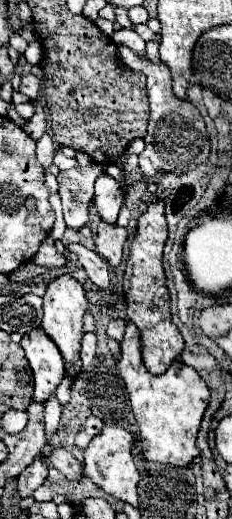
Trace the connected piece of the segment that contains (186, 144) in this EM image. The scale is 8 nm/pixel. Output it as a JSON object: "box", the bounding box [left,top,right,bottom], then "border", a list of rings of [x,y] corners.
{"box":[118,45,211,179],"border":[[[118,45],[121,61],[133,69],[147,75],[147,93],[149,93],[149,129],[145,135],[145,151],[139,155],[139,173],[143,179],[151,179],[157,173],[185,175],[197,165],[205,163],[211,151],[209,135],[199,111],[189,101],[179,101],[171,89],[171,73],[165,63],[155,65],[143,57],[137,57],[129,47]]]}

